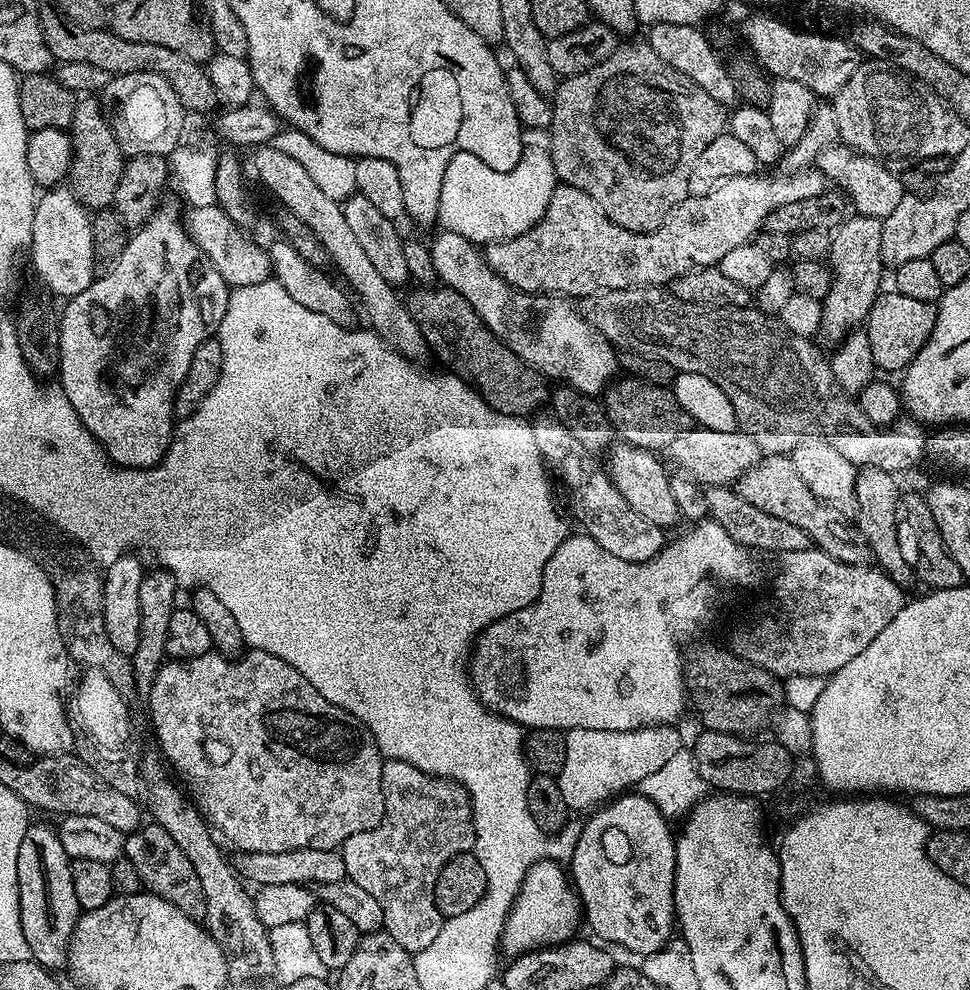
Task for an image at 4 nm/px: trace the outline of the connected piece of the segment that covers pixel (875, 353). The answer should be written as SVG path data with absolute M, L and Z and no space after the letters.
M895 290L881 291L874 306L868 311L866 331L870 338L872 363L884 372L903 373L922 346L930 338L936 325L936 304L918 302L918 298L906 298L906 294Z

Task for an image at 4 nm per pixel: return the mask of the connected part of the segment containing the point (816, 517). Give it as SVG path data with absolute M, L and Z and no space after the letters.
M765 455L754 467L746 470L746 474L742 474L742 478L736 481L734 489L737 494L759 510L790 522L793 526L798 526L798 529L807 534L809 541L826 554L830 554L830 558L847 564L869 563L868 543L861 536L859 528L849 517L847 520L840 513L843 511L837 505L828 504L812 493L810 486L802 482L802 477L798 474L791 455Z

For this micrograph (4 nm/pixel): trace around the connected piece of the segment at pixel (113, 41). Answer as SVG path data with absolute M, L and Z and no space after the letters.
M55 7L40 8L40 25L46 46L50 50L53 61L87 62L98 66L98 70L106 70L112 76L134 74L135 72L157 72L170 86L174 86L174 94L189 112L208 112L218 97L212 89L212 78L197 61L186 58L178 50L166 50L166 46L154 46L154 42L126 42L126 38L118 38L111 30L99 28L86 30L74 22L70 22Z

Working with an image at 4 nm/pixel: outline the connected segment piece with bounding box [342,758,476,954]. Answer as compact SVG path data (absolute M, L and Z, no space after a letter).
M385 759L382 770L384 787L384 817L377 828L354 834L346 838L342 855L348 871L347 879L352 880L362 890L366 890L382 906L384 928L402 946L402 950L413 954L426 950L438 930L443 926L445 917L440 915L434 902L434 886L438 874L452 856L472 852L476 846L476 827L472 821L472 801L464 787L447 778L429 776L401 760Z

